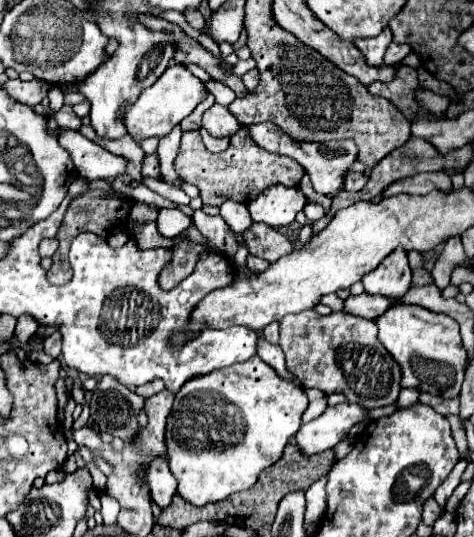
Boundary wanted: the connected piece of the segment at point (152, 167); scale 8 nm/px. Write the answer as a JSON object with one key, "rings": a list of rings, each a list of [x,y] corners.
{"rings":[[[145,154],[142,162],[142,175],[159,179],[160,165],[156,154]]]}

